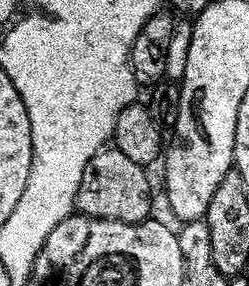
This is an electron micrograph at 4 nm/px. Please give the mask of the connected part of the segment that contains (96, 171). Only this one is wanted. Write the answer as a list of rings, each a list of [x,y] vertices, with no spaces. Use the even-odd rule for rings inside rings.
[[[105,146],[85,166],[85,174],[81,174],[81,186],[77,190],[75,207],[84,216],[92,216],[98,220],[116,220],[117,222],[129,222],[140,224],[148,219],[151,212],[151,184],[147,181],[148,169],[142,164],[132,162],[127,155],[121,154],[114,146]]]

